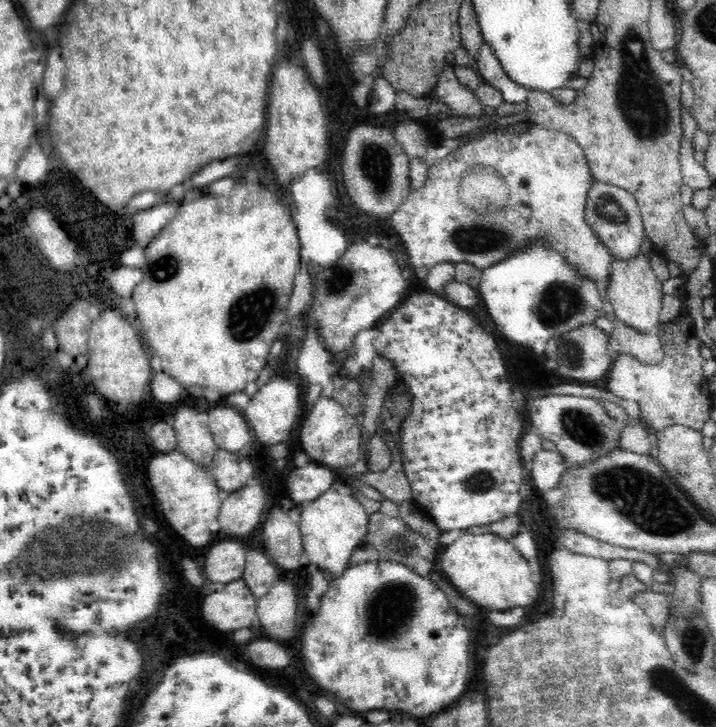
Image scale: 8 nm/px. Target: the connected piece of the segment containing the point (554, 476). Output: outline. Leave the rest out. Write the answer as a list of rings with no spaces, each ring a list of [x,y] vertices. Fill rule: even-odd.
[[[540,450],[534,456],[532,466],[530,466],[534,486],[542,494],[556,488],[566,470],[568,470],[568,466],[566,466],[566,460],[562,458],[562,454],[560,452],[548,452],[548,450]]]

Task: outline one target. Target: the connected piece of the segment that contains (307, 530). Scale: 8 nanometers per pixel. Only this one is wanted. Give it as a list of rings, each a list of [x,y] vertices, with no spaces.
[[[336,490],[324,492],[318,500],[308,502],[302,506],[302,538],[304,538],[304,552],[308,554],[310,564],[316,564],[320,570],[328,572],[332,580],[336,580],[344,570],[350,568],[350,554],[354,548],[366,542],[370,516],[366,514],[364,506],[354,496],[342,496]]]

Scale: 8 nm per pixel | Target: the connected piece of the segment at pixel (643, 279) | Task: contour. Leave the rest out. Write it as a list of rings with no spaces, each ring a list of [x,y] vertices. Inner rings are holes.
[[[642,252],[636,258],[628,258],[628,260],[614,260],[612,262],[612,276],[608,282],[608,298],[614,306],[614,314],[620,322],[624,322],[626,326],[632,326],[634,330],[642,332],[642,334],[656,334],[658,324],[660,324],[660,310],[662,310],[662,298],[664,294],[664,284],[660,282],[660,278],[656,276],[650,258],[646,258]]]

